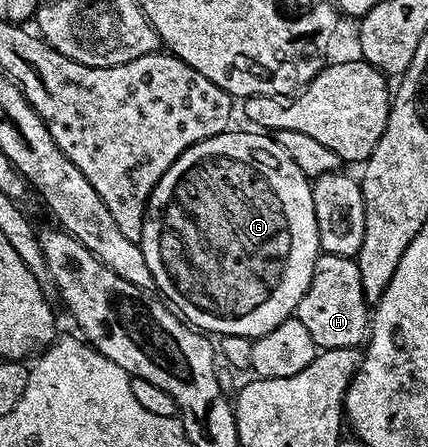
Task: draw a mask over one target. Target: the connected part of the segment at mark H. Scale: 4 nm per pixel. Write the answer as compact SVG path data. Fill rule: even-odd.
M319 254L312 269L312 281L298 303L296 318L304 321L319 349L358 347L368 335L368 304L360 285L360 269L354 259Z

